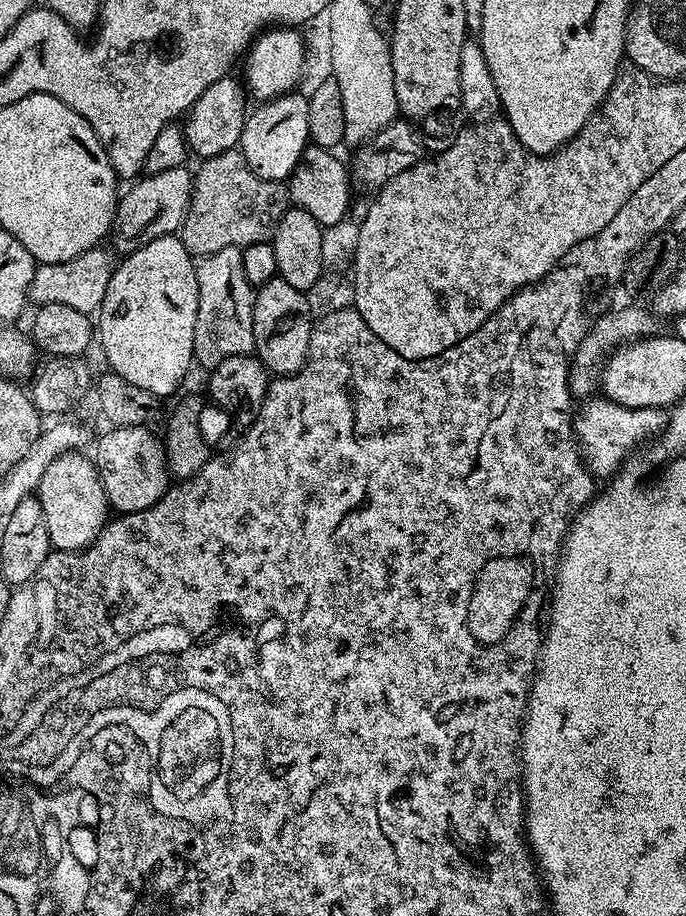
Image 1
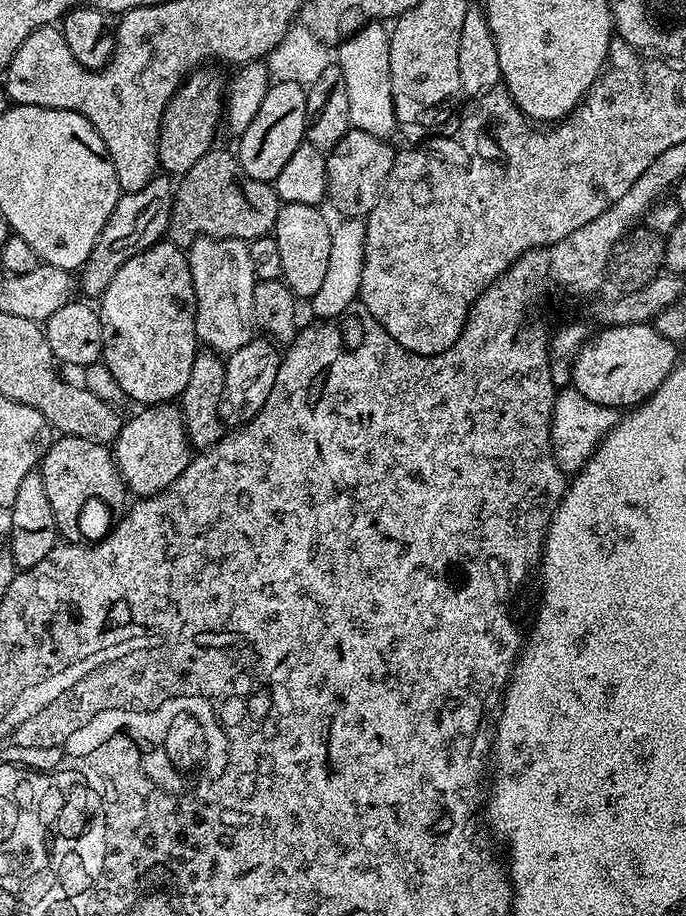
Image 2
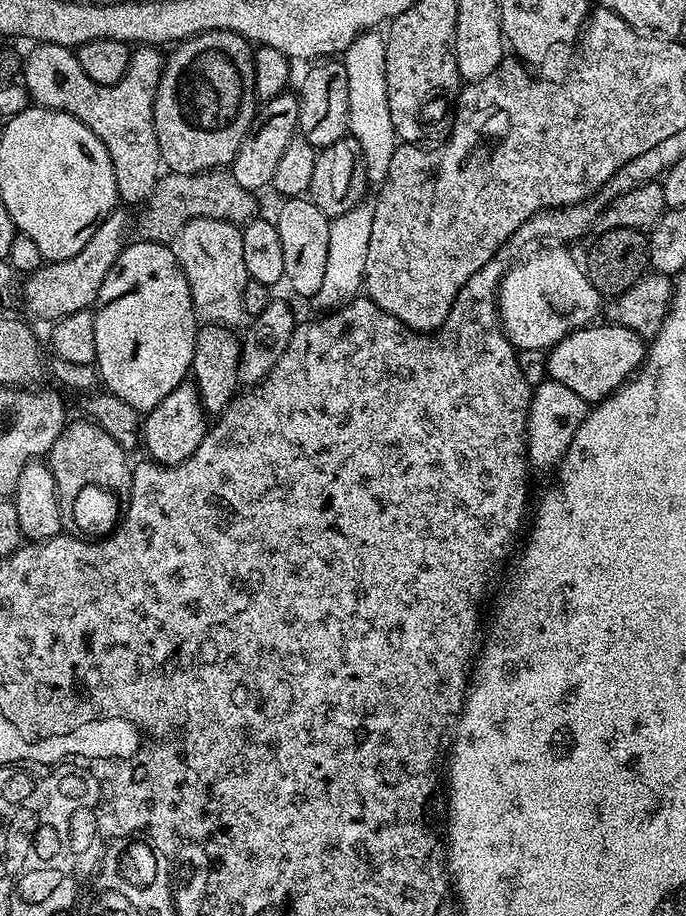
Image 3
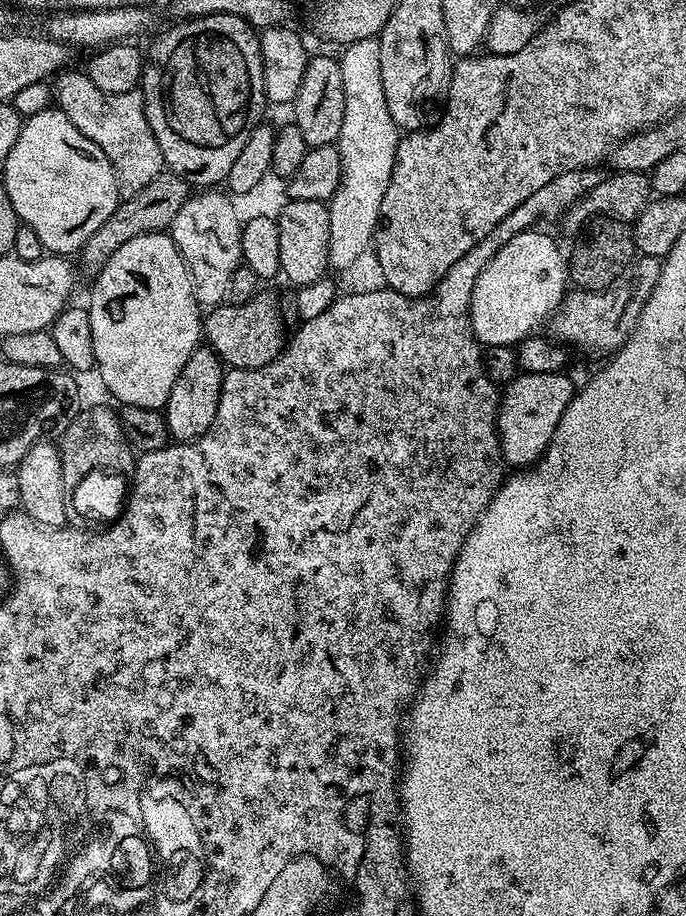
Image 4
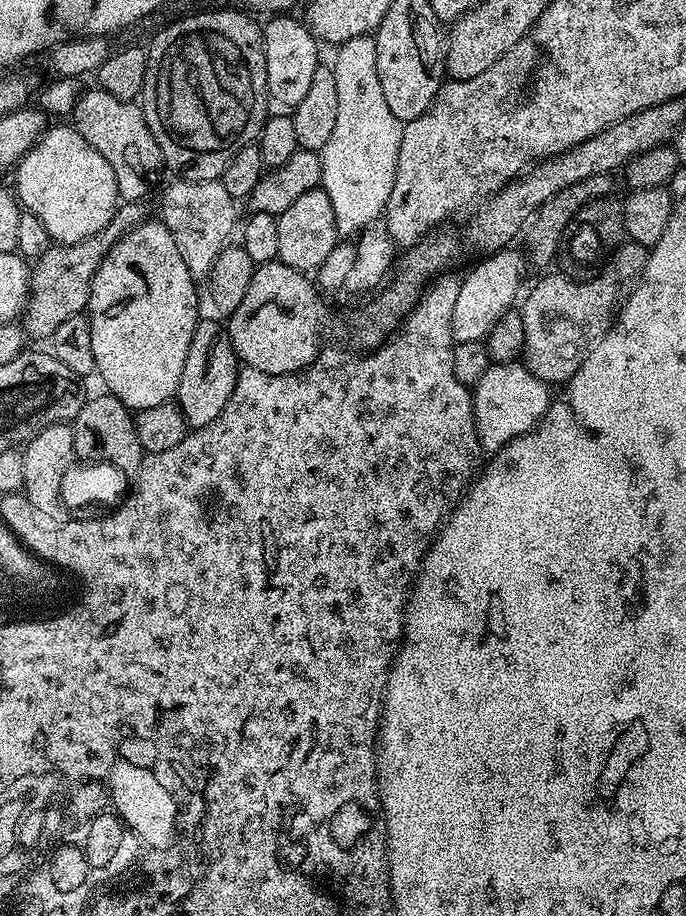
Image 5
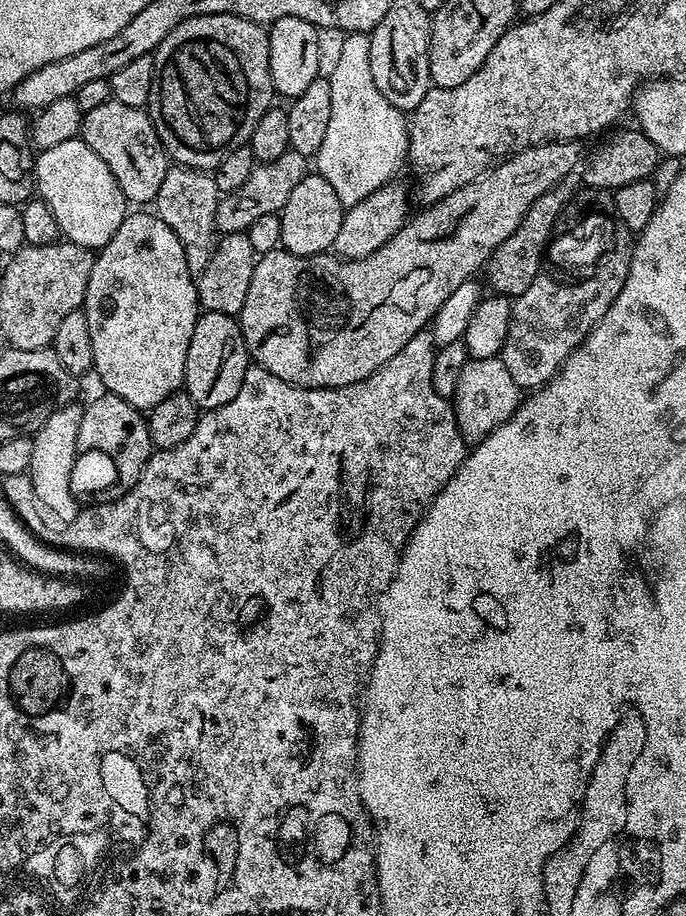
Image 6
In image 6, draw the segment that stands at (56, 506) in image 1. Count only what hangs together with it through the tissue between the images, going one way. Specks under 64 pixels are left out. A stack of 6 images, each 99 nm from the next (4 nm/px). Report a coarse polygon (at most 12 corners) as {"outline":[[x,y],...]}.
{"outline":[[111,394],[83,405],[80,452],[108,454],[119,487],[154,451],[145,413]]}

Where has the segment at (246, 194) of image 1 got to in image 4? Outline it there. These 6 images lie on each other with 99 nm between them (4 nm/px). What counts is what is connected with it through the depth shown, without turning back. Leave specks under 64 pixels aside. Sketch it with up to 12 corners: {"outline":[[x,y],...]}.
{"outline":[[165,170],[84,243],[85,270],[102,271],[130,238],[171,229],[190,186]]}

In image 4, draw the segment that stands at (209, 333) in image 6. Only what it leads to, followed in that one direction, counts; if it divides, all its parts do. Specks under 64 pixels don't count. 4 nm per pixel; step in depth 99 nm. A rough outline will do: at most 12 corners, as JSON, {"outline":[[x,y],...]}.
{"outline":[[207,346],[186,358],[162,409],[173,441],[214,422],[225,365]]}

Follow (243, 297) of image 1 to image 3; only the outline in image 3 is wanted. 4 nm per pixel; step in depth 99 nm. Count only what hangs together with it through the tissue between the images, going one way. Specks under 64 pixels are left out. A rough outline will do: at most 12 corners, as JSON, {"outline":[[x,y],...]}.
{"outline":[[194,218],[174,241],[206,324],[245,323],[242,231]]}

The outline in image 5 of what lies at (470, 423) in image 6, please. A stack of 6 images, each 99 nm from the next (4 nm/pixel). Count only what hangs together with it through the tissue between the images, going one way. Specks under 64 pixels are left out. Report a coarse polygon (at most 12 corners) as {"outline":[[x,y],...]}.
{"outline":[[520,362],[489,363],[470,391],[488,454],[532,431],[554,399]]}

